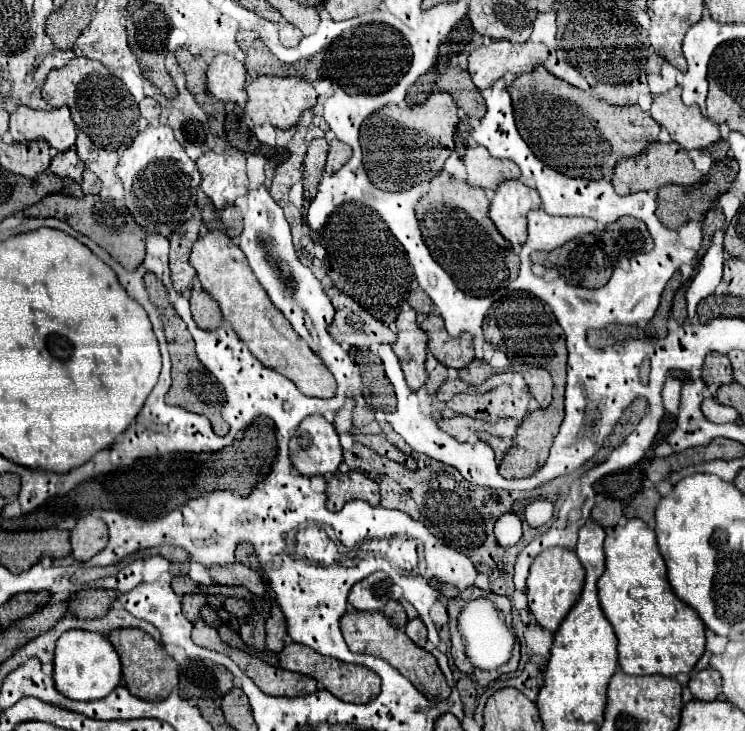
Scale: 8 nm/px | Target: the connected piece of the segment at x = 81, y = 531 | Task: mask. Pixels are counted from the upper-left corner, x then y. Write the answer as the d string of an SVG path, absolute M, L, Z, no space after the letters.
M92 514L82 516L76 522L74 530L70 532L70 544L72 544L72 556L78 562L88 562L108 544L108 528L100 518Z

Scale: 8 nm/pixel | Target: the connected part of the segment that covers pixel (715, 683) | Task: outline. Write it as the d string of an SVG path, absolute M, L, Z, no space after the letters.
M708 668L708 670L702 670L696 676L692 676L688 688L696 700L710 702L710 700L716 700L722 692L722 678L716 670Z

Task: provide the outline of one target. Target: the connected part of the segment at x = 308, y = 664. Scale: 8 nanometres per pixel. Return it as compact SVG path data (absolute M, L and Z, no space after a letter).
M288 644L280 652L280 668L290 670L290 672L298 672L304 676L312 676L328 692L332 692L336 698L340 698L344 702L352 702L352 704L366 704L366 702L374 700L380 692L380 676L376 672L372 672L370 668L346 664L346 662L336 660L336 658L326 658L326 656L314 652L308 646L302 646L302 644Z

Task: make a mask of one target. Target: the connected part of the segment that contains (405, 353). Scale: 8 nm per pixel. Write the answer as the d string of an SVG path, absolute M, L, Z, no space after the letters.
M404 304L398 318L396 318L396 328L398 328L398 340L392 346L394 354L400 358L402 370L406 374L406 382L412 390L418 390L424 386L428 374L424 370L424 360L426 360L426 334L420 330L416 322L416 312Z

